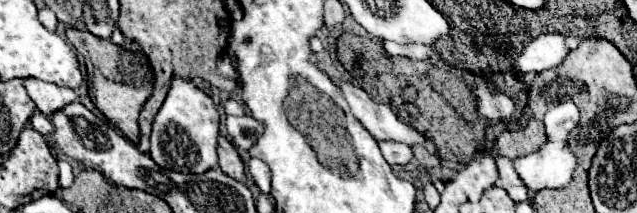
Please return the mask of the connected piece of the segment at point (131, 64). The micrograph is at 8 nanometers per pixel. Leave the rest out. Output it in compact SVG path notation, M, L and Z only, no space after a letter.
M72 27L66 29L66 37L76 47L76 51L84 55L92 103L104 113L108 121L112 121L112 125L124 133L124 137L128 137L132 143L138 143L138 115L154 87L154 71L140 45L134 41L114 45L88 31L78 31Z

